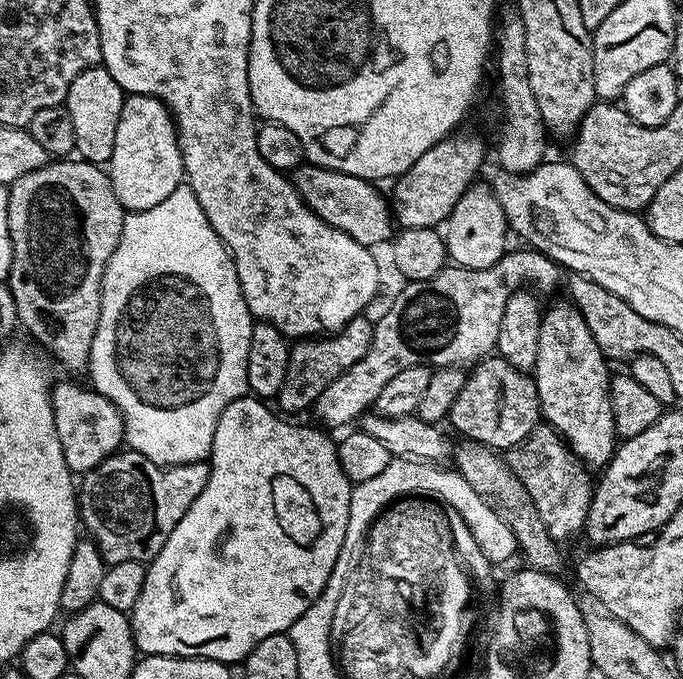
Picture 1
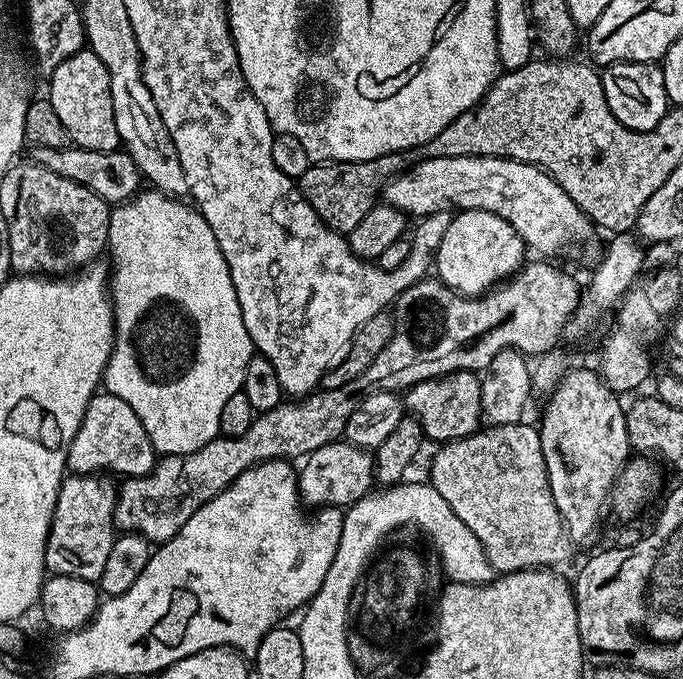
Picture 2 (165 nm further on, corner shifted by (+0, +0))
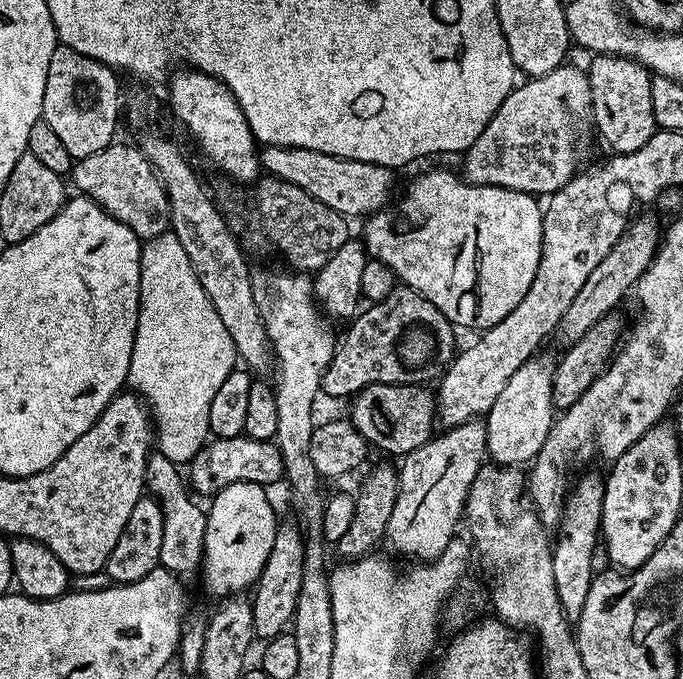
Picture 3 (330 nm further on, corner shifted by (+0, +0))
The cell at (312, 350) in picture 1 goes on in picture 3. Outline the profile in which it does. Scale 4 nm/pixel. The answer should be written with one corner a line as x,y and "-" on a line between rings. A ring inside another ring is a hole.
403,286
396,287
393,292
386,294
386,298
369,303
367,307
347,325
348,333
339,337
336,353
330,358
330,366
326,366
326,374
322,374
321,393
325,397
328,395
352,398
371,384
428,386
431,385
431,380
432,383
439,381
458,351
457,329
444,317
442,310
438,310
434,302
430,302
414,289

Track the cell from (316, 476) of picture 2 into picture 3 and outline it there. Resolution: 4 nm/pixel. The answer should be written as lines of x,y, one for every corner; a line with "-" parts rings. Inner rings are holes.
281,523
274,534
274,546
270,546
270,558
266,558
266,566
256,580
254,591
250,596
252,601
252,630
257,637
279,636
291,623
292,616
298,606
298,590
302,590
303,569
303,531
299,523

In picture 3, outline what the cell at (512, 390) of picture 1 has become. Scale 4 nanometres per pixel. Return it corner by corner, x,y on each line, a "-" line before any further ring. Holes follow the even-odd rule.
371,384
357,392
351,401
350,419
373,449
381,448
392,456
409,456
418,446
431,440
437,427
436,398
418,384

